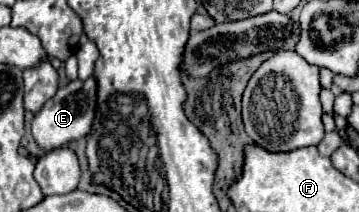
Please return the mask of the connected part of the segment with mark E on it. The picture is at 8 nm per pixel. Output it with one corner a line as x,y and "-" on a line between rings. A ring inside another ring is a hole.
88,78
86,82
74,80
68,86
60,88
32,120
32,136
36,144
40,146
40,150
50,152
68,142
84,138
92,128
94,108
96,108
96,80
94,78

